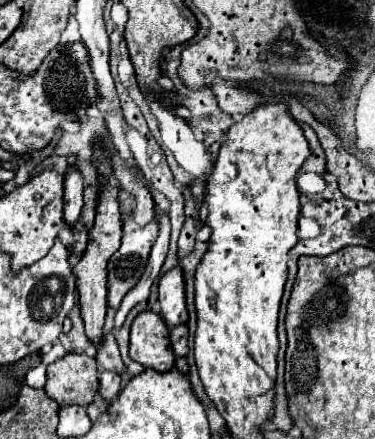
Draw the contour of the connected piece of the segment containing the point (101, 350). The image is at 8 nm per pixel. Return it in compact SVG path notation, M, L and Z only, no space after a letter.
M104 333L102 343L96 347L96 361L98 361L100 369L112 369L112 371L118 371L118 375L122 375L126 371L122 359L120 359L118 343L112 333Z

